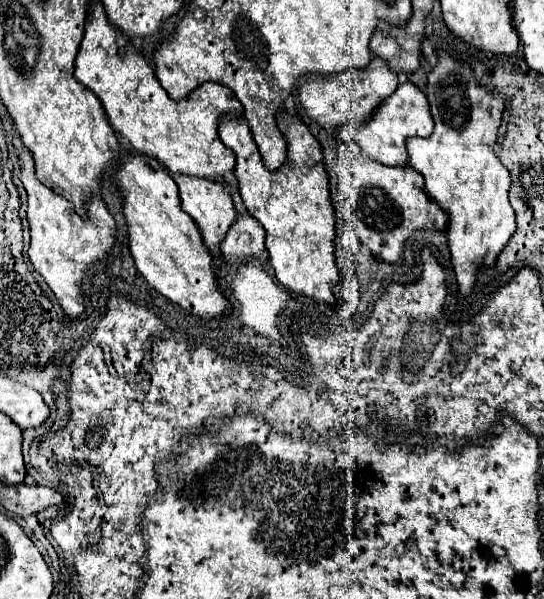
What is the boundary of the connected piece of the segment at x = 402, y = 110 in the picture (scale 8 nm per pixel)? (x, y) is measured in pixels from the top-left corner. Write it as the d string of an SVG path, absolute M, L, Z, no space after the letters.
M405 81L401 83L393 95L389 95L375 111L375 115L371 117L371 121L367 125L343 125L339 129L339 137L343 141L355 141L371 159L389 165L389 167L405 167L409 163L409 155L407 155L407 147L405 141L409 137L427 137L429 133L433 133L433 117L429 111L429 101L427 97L411 83Z

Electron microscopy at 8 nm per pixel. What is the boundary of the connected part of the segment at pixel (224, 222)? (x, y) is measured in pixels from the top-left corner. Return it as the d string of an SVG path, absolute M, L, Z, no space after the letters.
M177 175L173 179L179 185L179 197L181 197L183 211L197 223L197 227L199 227L199 231L203 235L205 245L211 251L217 251L217 247L221 245L221 241L225 239L225 235L229 231L229 225L233 225L237 221L237 211L233 207L231 195L217 181L199 179L199 177L185 177L185 175Z

